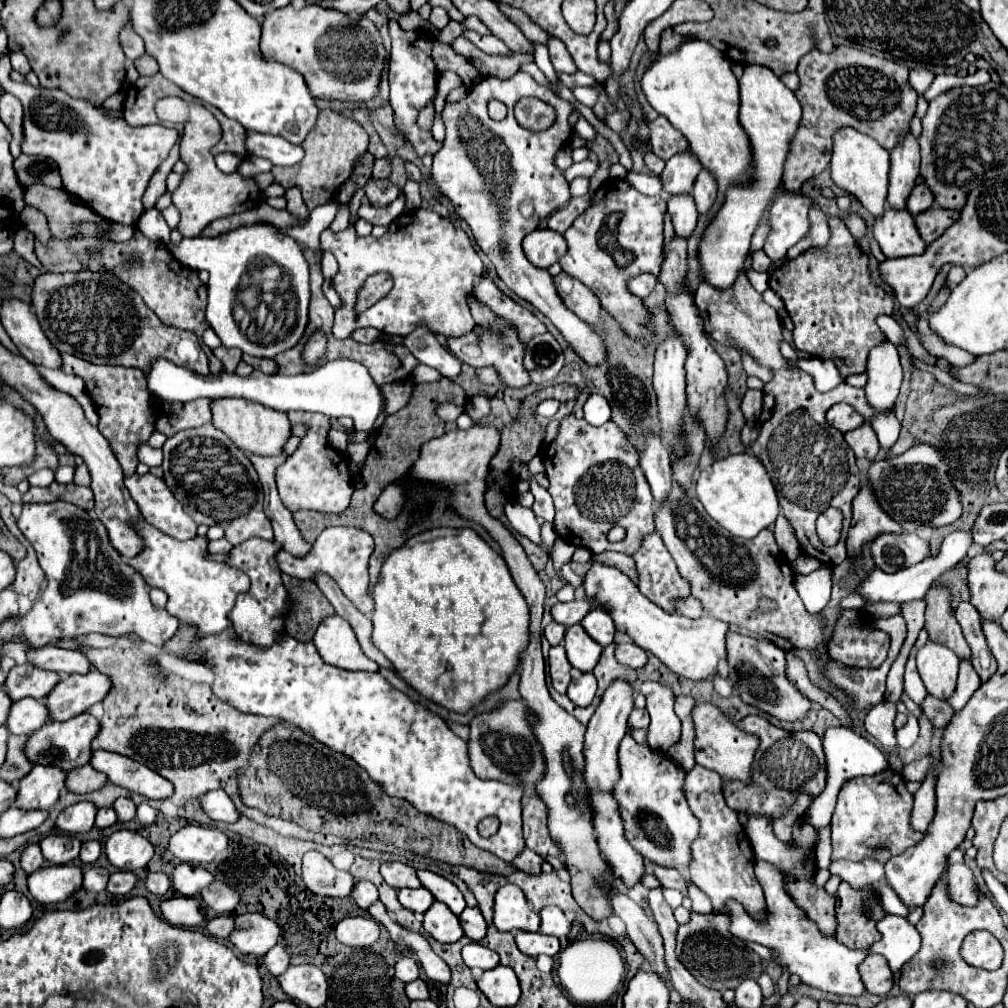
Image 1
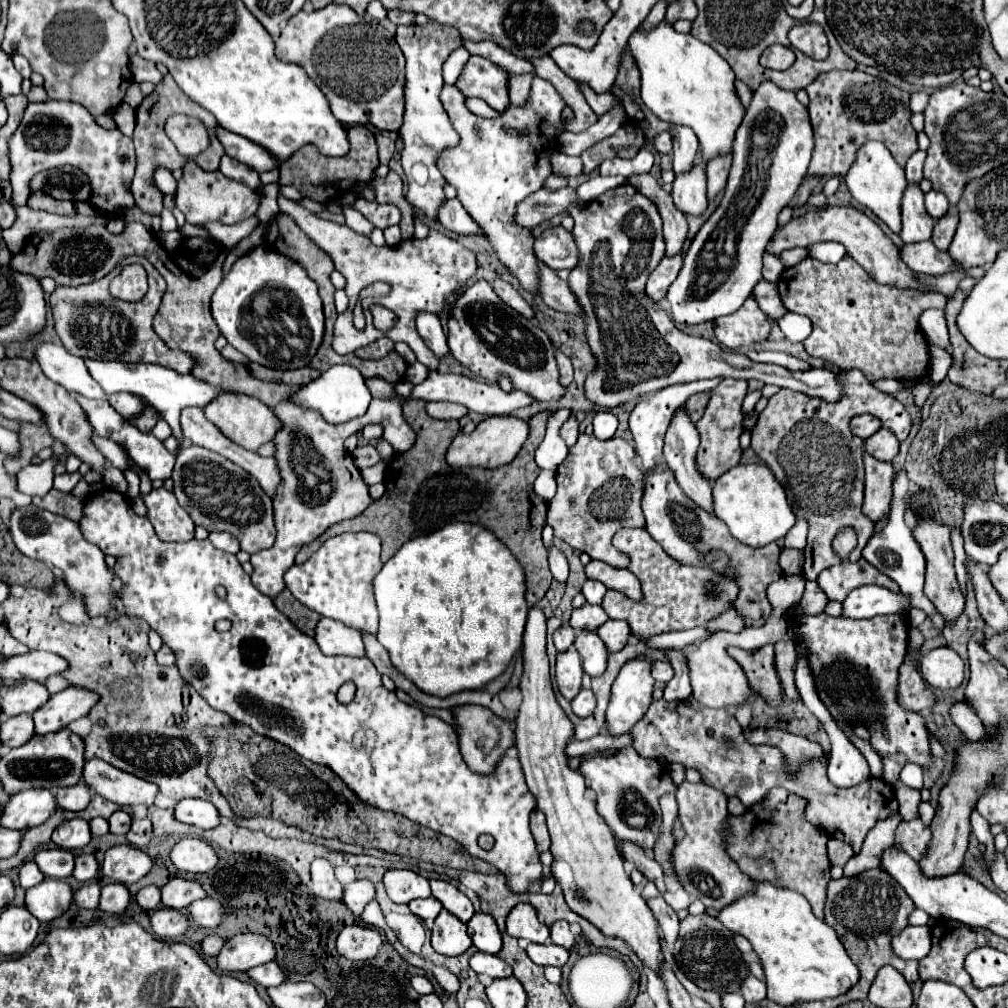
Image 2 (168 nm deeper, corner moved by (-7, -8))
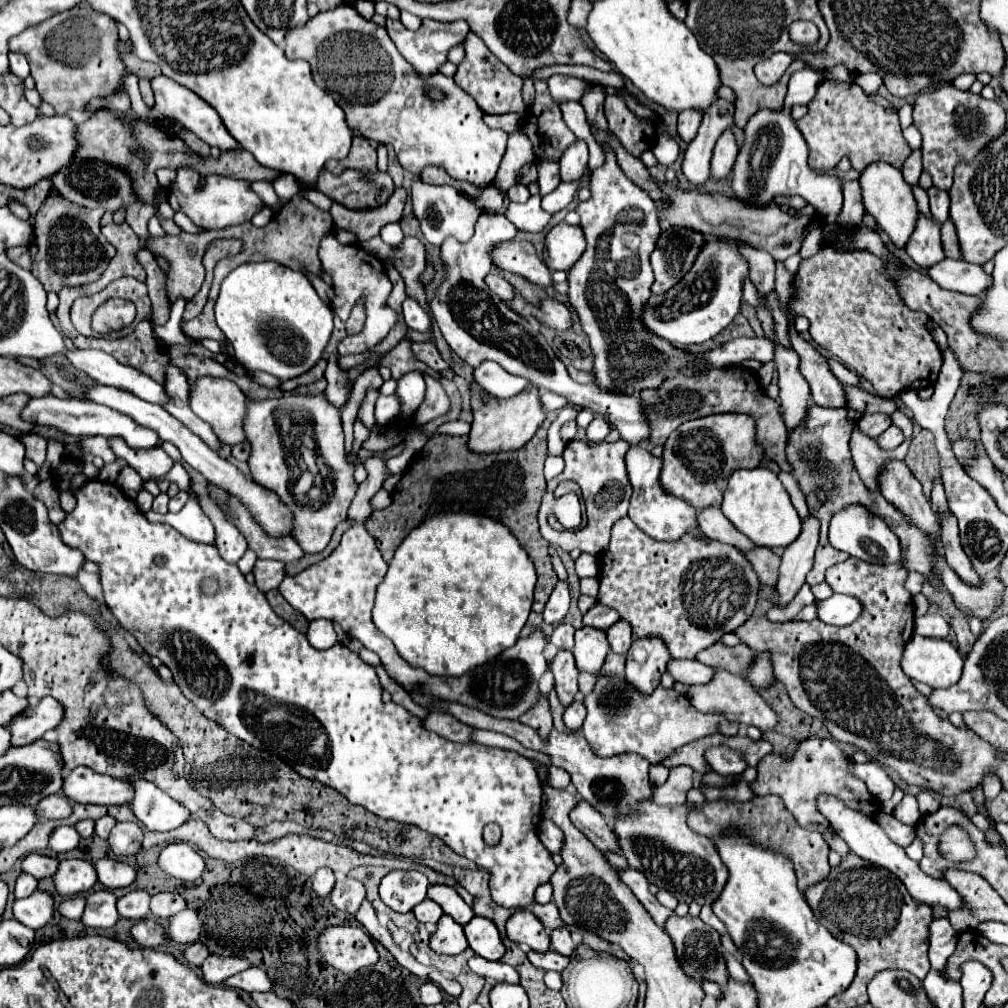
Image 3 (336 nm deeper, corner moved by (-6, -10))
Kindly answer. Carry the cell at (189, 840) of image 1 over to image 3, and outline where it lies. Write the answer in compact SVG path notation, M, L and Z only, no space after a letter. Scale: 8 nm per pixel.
M171 843L161 851L159 867L181 881L195 881L205 871L205 861L189 843Z

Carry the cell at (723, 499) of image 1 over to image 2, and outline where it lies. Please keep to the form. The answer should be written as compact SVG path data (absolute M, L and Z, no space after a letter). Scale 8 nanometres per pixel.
M764 463L736 465L720 475L714 483L714 511L716 517L728 525L730 533L750 547L764 547L772 541L784 539L796 523L796 515L792 513L784 487L776 477L772 477L772 471Z

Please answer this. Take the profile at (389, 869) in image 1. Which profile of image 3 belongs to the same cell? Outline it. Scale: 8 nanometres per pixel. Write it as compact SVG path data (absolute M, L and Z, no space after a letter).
M389 871L379 885L379 895L393 911L407 913L425 899L429 881L419 871Z

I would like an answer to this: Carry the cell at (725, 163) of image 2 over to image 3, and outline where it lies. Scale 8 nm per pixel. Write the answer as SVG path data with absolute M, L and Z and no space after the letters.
M725 129L723 135L717 139L715 149L713 149L713 159L711 159L711 177L713 179L725 179L735 163L737 155L737 143L731 133L731 129Z

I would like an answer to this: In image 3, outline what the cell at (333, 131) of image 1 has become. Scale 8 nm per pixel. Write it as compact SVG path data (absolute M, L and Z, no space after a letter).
M355 137L353 139L353 147L347 155L347 159L341 159L341 161L327 161L325 163L325 169L339 175L343 173L345 169L355 169L355 171L375 171L377 169L377 151L375 147L363 137Z

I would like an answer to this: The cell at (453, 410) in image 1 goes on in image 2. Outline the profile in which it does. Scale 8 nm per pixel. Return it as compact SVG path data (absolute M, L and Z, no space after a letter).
M426 403L426 413L432 419L460 419L468 413L468 409L464 405L458 403Z

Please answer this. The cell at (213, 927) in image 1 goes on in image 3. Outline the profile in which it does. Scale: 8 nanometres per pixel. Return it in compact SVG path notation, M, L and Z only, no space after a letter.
M191 943L187 949L185 949L185 959L187 959L187 963L191 965L191 967L199 967L205 959L209 957L209 949L203 945L203 943Z

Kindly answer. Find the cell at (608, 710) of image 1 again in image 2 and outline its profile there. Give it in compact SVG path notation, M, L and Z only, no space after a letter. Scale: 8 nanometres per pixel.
M648 655L632 657L618 673L612 685L612 699L606 711L608 733L624 735L628 729L642 719L648 705L652 703L652 659Z

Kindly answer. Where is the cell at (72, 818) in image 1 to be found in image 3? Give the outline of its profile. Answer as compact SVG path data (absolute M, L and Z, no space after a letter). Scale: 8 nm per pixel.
M61 825L57 827L53 833L51 833L51 839L49 839L49 847L57 853L67 853L67 851L73 851L77 849L81 837L79 833L75 831L75 827L69 827L69 825Z

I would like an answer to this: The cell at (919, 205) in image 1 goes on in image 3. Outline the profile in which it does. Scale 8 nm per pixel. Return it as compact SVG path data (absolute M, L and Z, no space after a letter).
M931 187L927 193L929 193L929 207L931 207L933 219L937 223L943 223L949 217L949 193L939 191L935 187Z

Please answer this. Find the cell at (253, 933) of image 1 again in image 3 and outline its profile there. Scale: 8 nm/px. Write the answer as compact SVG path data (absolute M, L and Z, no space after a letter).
M209 955L209 957L203 961L201 971L203 971L203 979L205 979L207 983L219 985L219 983L223 983L225 979L229 979L231 975L249 969L251 965L253 965L253 963L247 963L245 957L237 957L237 955L231 955L231 957Z

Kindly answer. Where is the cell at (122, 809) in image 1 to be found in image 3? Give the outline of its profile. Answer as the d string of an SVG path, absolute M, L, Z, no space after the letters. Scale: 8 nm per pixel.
M101 817L101 819L95 821L95 833L99 837L107 839L109 837L109 831L115 827L115 823L117 823L117 819L113 819L113 817Z

